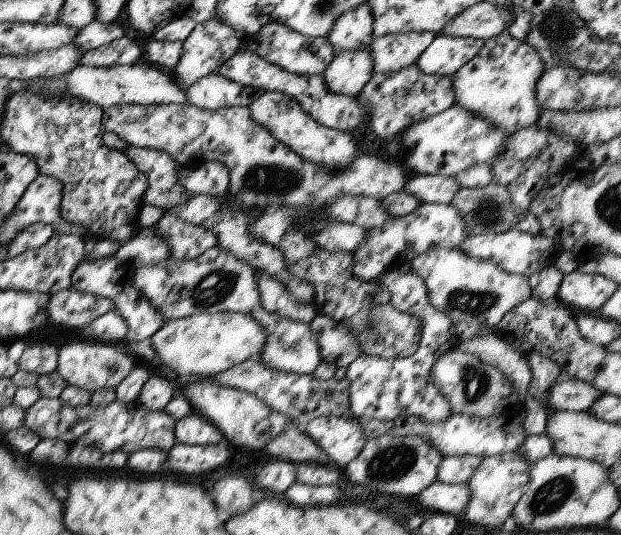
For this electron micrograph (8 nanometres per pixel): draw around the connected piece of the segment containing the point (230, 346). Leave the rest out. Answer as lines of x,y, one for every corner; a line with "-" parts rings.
218,312
214,315
201,313
200,315
193,315
172,321
167,321
160,327
152,337
148,340
155,351
154,364
164,365
166,369
170,367
170,371
186,375
216,375
222,373
229,367
234,367
242,363
242,361
257,357
264,345
264,329
252,319
248,314
238,312

